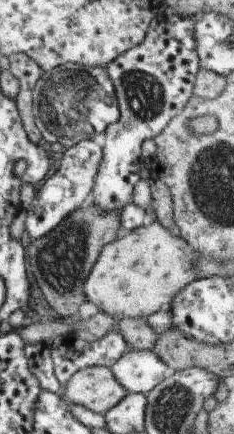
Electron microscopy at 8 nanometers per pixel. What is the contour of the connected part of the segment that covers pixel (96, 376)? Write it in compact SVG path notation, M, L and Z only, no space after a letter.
M105 366L80 369L71 376L63 389L62 394L67 401L83 405L101 415L129 395L125 387L115 379L111 368Z

